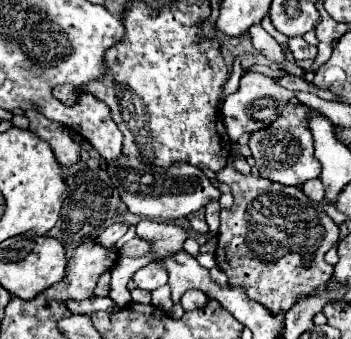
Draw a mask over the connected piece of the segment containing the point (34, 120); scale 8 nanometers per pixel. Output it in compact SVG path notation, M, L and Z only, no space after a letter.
M26 110L26 116L30 118L30 130L34 128L36 134L50 144L56 160L62 166L72 166L72 164L80 162L80 146L76 142L72 142L70 134L64 126L58 126L56 122L44 118L36 110Z

